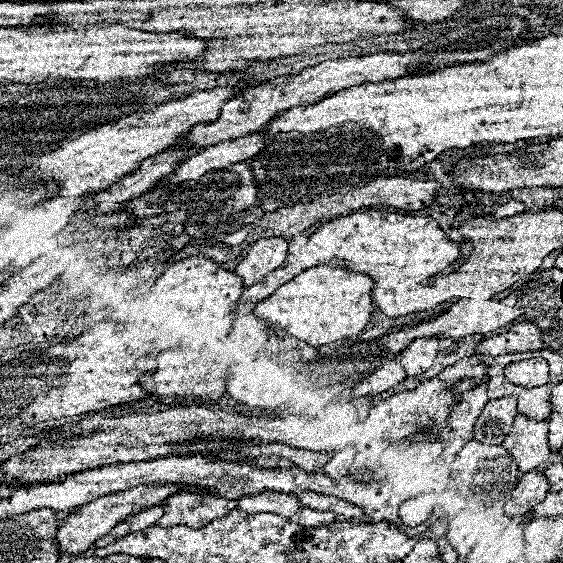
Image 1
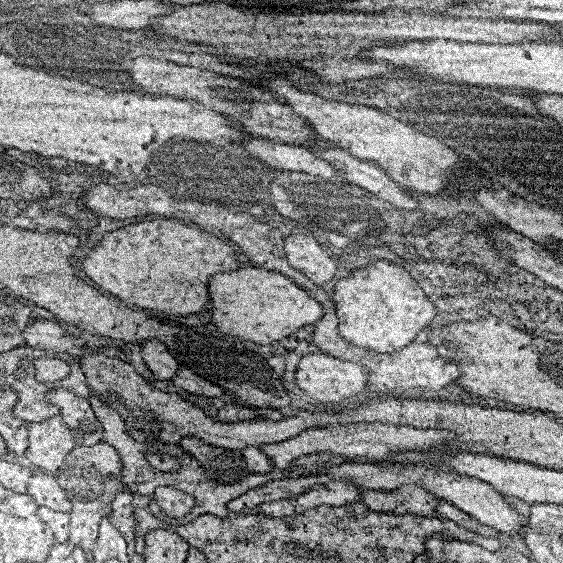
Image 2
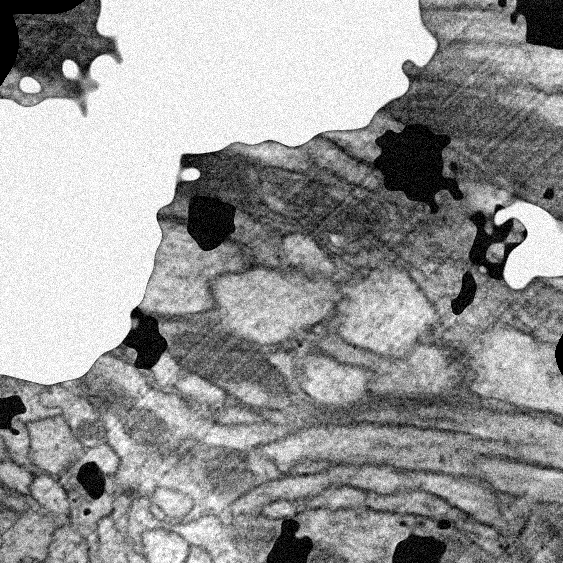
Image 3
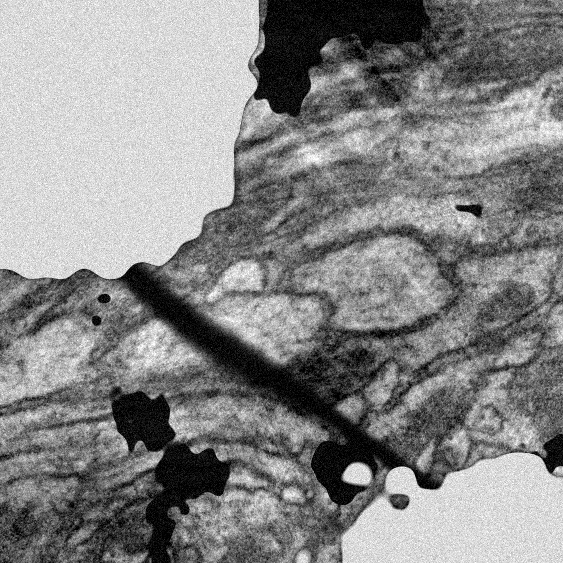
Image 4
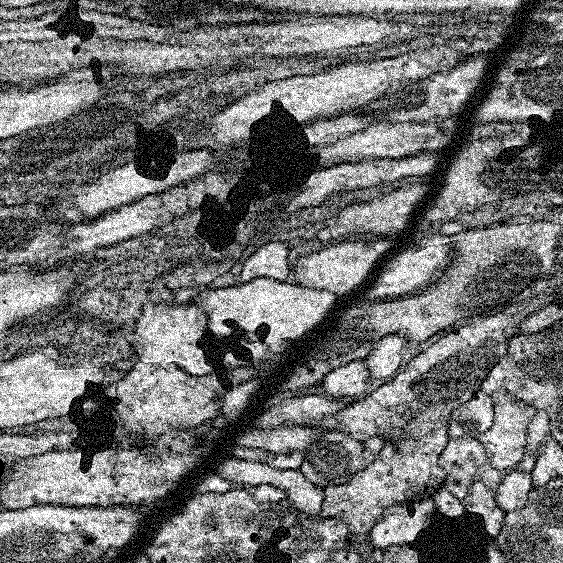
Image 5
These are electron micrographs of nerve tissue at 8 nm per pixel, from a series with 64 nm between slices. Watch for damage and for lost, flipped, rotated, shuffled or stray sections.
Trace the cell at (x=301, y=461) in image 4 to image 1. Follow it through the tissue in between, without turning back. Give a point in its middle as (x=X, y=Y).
(x=340, y=466)

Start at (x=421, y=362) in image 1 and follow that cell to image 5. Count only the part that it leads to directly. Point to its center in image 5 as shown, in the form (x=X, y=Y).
(x=383, y=364)

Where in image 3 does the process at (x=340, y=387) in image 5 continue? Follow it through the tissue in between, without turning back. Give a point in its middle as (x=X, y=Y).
(x=188, y=384)

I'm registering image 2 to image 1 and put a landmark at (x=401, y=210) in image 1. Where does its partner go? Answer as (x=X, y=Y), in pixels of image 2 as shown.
(x=133, y=221)

